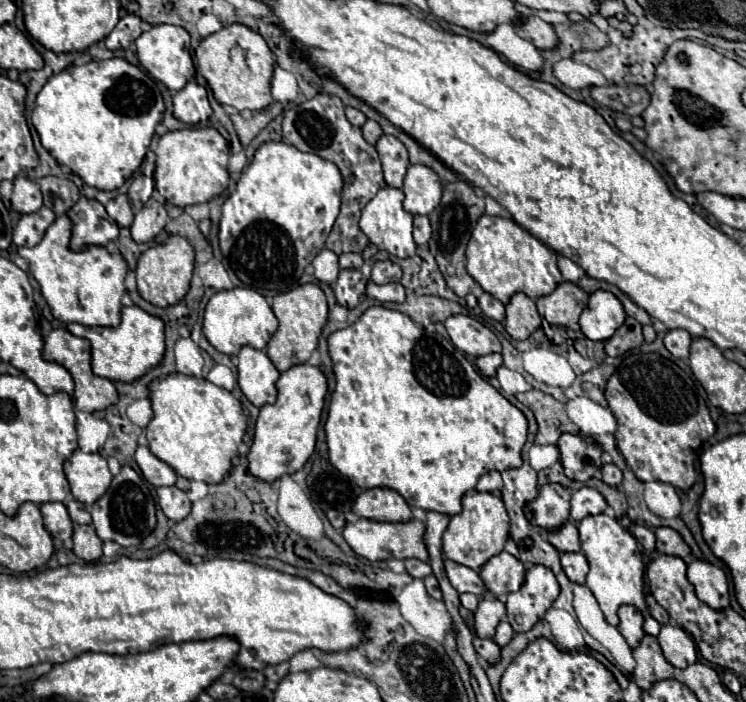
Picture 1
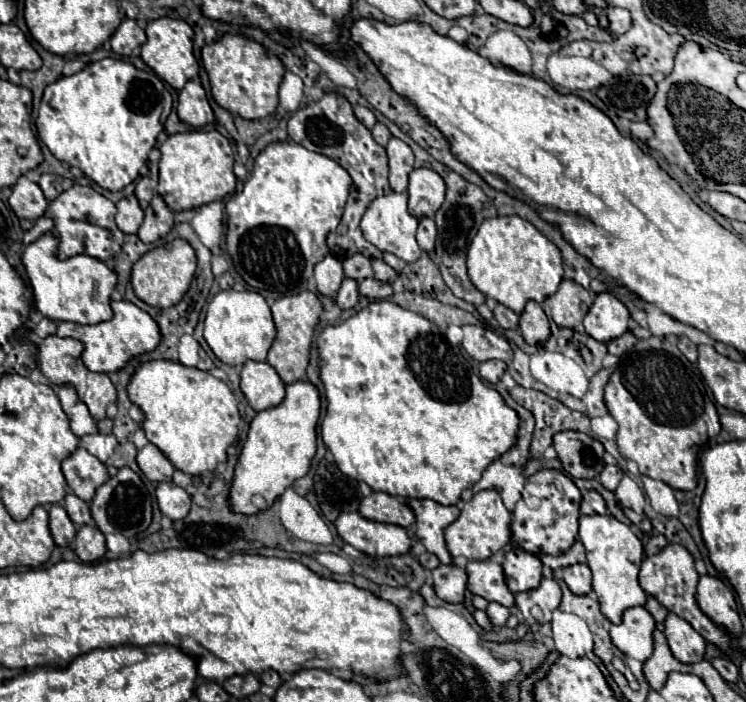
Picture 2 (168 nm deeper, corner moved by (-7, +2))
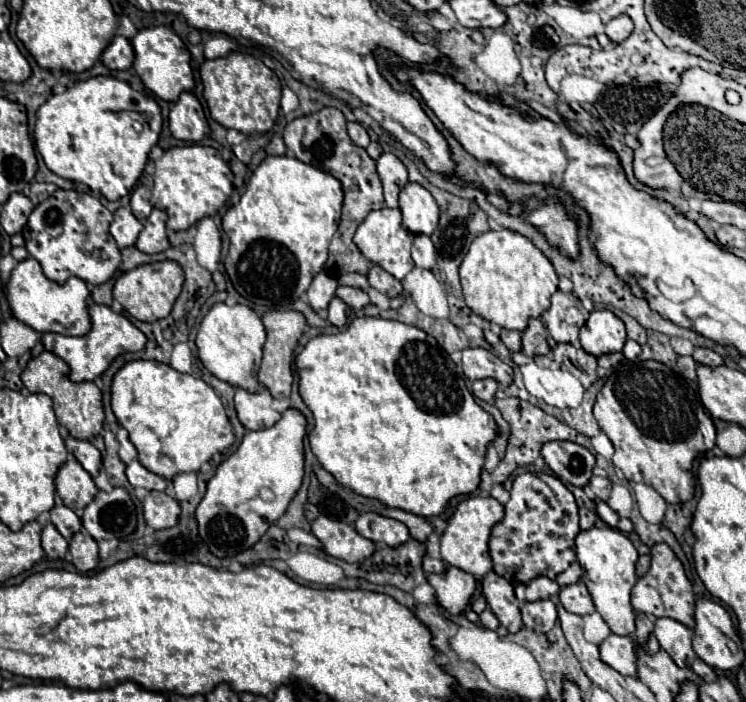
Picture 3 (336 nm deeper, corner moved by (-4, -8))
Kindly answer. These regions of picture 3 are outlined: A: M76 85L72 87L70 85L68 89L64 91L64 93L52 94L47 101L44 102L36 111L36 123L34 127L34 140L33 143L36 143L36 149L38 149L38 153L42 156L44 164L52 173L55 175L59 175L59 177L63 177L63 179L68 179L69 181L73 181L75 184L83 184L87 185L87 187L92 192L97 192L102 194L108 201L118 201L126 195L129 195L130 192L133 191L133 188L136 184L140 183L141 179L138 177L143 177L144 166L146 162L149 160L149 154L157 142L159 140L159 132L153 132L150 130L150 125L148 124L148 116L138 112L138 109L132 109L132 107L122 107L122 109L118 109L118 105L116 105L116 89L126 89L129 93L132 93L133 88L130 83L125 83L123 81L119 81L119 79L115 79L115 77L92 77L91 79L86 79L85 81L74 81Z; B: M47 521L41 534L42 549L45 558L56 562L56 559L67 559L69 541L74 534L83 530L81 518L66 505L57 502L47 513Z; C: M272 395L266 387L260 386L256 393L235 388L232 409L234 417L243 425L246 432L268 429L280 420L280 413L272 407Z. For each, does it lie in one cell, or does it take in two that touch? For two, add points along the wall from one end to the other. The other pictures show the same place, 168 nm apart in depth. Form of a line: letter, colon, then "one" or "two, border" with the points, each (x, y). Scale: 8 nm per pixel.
A: one
B: two, border (47, 521), (57, 530), (68, 541)
C: one

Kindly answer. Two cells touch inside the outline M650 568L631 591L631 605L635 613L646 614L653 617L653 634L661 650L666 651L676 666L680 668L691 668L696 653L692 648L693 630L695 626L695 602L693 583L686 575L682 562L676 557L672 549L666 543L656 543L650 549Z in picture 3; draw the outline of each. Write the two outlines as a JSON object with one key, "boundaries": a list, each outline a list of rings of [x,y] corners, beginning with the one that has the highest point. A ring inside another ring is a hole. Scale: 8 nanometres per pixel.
{"boundaries":[[[[656,543],[650,549],[649,555],[650,568],[643,577],[637,578],[637,583],[631,591],[632,610],[653,619],[661,617],[675,619],[692,629],[695,626],[696,597],[692,590],[693,583],[684,573],[682,562],[666,543]]],[[[667,617],[655,618],[651,629],[661,650],[666,651],[676,666],[680,668],[691,668],[696,653],[692,648],[693,630]]]]}

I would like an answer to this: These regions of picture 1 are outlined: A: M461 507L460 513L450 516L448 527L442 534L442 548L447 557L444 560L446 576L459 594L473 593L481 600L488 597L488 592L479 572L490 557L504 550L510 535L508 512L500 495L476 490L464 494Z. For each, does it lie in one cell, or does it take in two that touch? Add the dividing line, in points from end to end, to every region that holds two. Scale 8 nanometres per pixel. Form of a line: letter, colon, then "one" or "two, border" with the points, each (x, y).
A: two, border (447, 559), (449, 558), (469, 566), (478, 572)

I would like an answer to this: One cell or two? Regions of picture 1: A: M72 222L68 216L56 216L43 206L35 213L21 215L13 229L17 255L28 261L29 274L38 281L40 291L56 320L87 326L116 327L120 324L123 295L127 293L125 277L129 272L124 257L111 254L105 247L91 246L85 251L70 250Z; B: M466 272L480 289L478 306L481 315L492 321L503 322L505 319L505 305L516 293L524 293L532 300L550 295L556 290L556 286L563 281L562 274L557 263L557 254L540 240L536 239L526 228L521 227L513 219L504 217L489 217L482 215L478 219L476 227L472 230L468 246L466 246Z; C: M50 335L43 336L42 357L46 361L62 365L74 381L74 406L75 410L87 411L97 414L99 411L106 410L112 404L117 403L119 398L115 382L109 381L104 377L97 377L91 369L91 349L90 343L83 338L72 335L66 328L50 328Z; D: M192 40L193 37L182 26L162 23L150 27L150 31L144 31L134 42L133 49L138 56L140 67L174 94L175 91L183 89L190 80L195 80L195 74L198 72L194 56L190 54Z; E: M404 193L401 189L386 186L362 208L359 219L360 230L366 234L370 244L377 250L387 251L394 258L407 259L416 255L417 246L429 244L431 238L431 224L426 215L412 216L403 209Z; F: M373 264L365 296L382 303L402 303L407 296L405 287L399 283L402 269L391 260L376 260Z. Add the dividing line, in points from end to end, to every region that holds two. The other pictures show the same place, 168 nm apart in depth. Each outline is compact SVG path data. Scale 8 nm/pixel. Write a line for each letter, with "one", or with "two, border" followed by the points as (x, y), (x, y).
A: two, border (56, 216), (36, 244), (16, 248)
B: two, border (480, 291), (489, 292), (504, 305)
C: one
D: one
E: two, border (413, 216), (412, 237), (416, 246)
F: two, border (371, 279), (377, 283), (398, 283)

